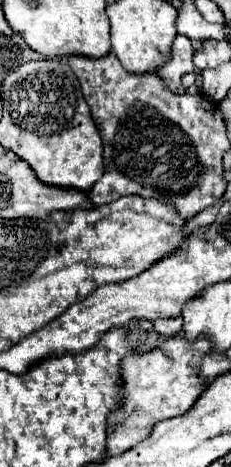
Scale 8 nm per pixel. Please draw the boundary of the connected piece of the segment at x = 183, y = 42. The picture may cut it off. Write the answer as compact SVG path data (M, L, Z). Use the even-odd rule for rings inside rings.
M176 36L170 56L168 60L156 70L156 74L164 80L164 84L174 92L174 94L184 94L186 88L180 84L182 74L186 72L194 72L194 64L192 64L192 46L190 46L190 38L186 36Z

